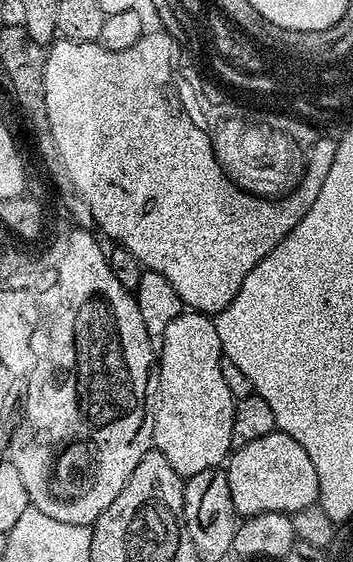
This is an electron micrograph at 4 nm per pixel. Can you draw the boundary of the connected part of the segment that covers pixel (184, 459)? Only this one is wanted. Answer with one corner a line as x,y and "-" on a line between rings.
184,310
177,318
173,318
158,345
157,403
153,408
155,421
151,439
154,451
165,454
165,458
169,458
169,466
173,466
173,470
177,470
181,477
186,478
201,474
201,470
220,467
232,451
231,435
236,399
229,386
225,386
225,374
221,374
221,362
224,359
221,338
217,338
214,319
194,310

